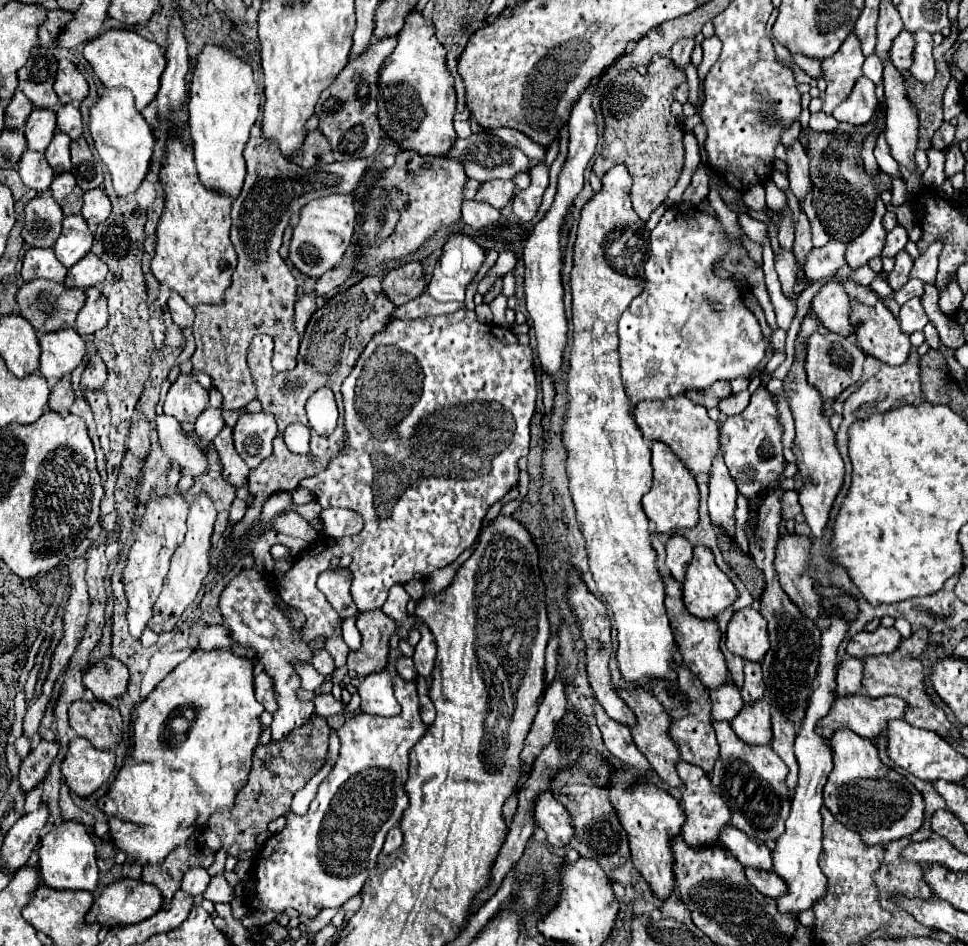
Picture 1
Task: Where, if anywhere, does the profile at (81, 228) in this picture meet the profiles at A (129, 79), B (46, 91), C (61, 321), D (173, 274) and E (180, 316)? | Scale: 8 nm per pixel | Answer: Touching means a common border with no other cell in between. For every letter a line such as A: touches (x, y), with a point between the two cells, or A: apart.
A: apart
B: apart
C: apart
D: apart
E: apart

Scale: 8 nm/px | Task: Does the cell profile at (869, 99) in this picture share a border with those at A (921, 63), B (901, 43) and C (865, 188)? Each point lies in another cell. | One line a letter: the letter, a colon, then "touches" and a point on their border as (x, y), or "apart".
A: apart
B: apart
C: touches (861, 124)

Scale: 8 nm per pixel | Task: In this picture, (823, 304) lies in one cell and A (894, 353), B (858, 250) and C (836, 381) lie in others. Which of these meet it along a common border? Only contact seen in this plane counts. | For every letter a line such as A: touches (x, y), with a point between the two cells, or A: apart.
A: touches (849, 303)
B: apart
C: touches (835, 332)

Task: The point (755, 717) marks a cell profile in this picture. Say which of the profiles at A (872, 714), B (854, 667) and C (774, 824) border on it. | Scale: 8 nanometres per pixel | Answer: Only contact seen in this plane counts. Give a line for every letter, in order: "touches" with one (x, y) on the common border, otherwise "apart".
A: apart
B: apart
C: touches (743, 740)

